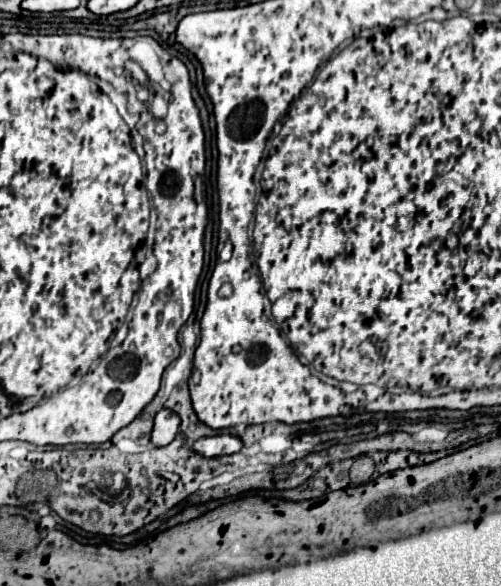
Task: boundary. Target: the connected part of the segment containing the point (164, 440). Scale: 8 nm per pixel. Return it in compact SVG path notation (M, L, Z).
M160 409L156 413L156 421L154 421L154 431L152 431L152 445L156 447L164 447L168 445L180 427L180 419L174 411L170 409Z

